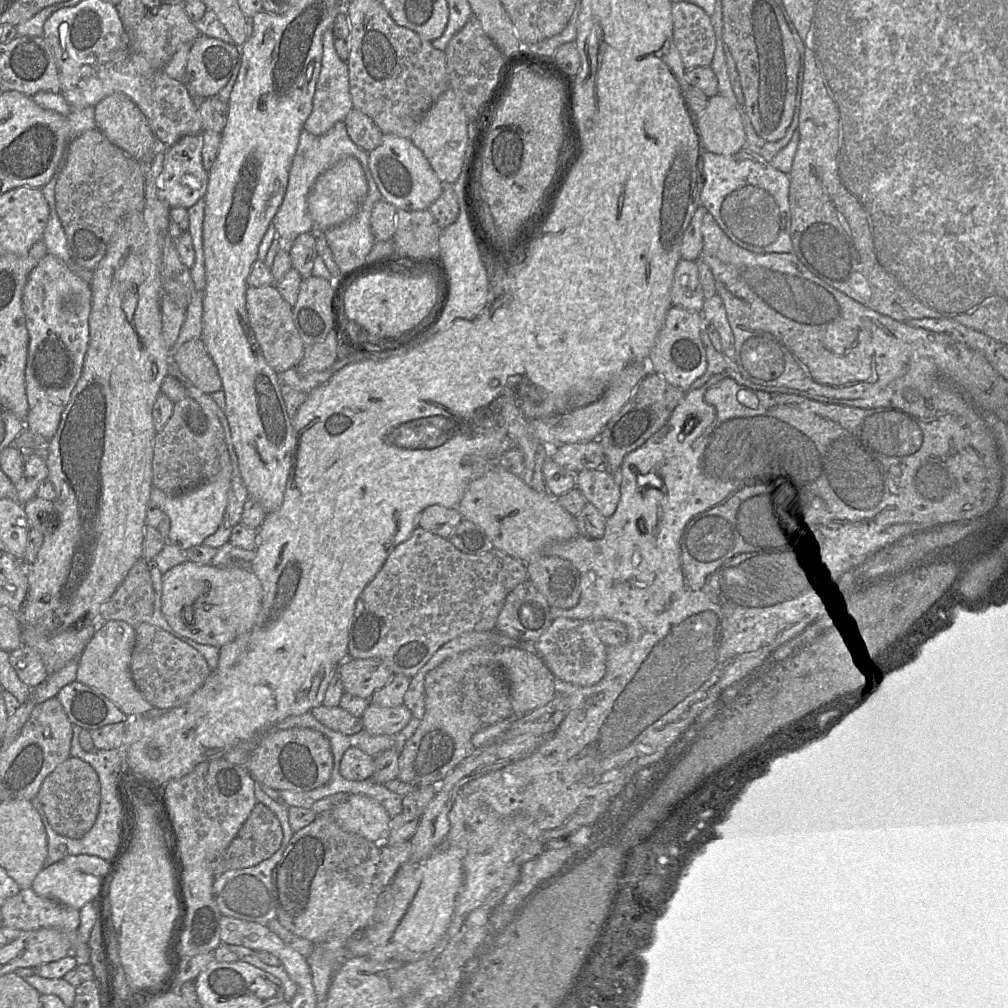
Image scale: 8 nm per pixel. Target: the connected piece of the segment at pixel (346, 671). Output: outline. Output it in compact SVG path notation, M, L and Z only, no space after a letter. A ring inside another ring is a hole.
M378 658L354 659L342 662L337 673L344 693L369 699L392 677L387 665Z

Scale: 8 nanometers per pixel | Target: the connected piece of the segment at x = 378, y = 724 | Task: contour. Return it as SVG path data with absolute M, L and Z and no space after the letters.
M369 704L361 715L363 729L370 735L396 735L411 718L412 713L404 704L395 707Z

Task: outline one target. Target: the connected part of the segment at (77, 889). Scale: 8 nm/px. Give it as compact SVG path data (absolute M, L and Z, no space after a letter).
M58 861L37 874L32 889L39 896L79 910L88 902L94 903L99 880L100 877L83 873Z

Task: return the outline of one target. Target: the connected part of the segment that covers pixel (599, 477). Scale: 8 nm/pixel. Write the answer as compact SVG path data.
M583 469L577 473L576 488L606 519L613 515L620 498L620 470Z

